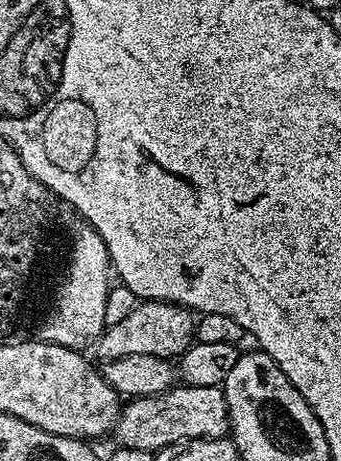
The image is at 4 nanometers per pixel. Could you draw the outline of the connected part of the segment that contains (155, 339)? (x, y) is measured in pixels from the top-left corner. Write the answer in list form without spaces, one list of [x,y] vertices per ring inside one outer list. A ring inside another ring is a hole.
[[[143,300],[135,305],[133,312],[129,312],[129,316],[125,316],[125,320],[121,320],[121,324],[106,327],[94,343],[93,350],[96,350],[101,356],[100,359],[103,360],[120,358],[121,356],[157,356],[158,358],[175,360],[191,347],[195,337],[195,324],[196,319],[193,317],[192,311],[184,310],[181,306],[174,306],[172,302]]]

